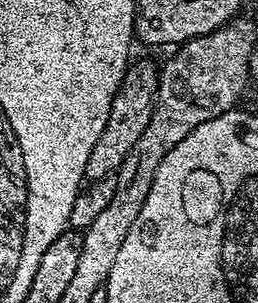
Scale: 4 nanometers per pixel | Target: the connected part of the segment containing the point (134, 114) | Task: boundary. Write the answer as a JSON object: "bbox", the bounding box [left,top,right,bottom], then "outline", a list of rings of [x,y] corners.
{"bbox":[85,61,160,180],"outline":[[[133,61],[124,71],[118,92],[110,104],[110,116],[106,120],[106,128],[102,128],[102,136],[98,136],[98,144],[94,144],[94,152],[90,152],[90,160],[86,160],[85,179],[95,180],[115,175],[122,160],[130,156],[130,148],[138,144],[142,132],[146,132],[146,124],[154,116],[156,96],[160,92],[160,70],[152,62]]]}

